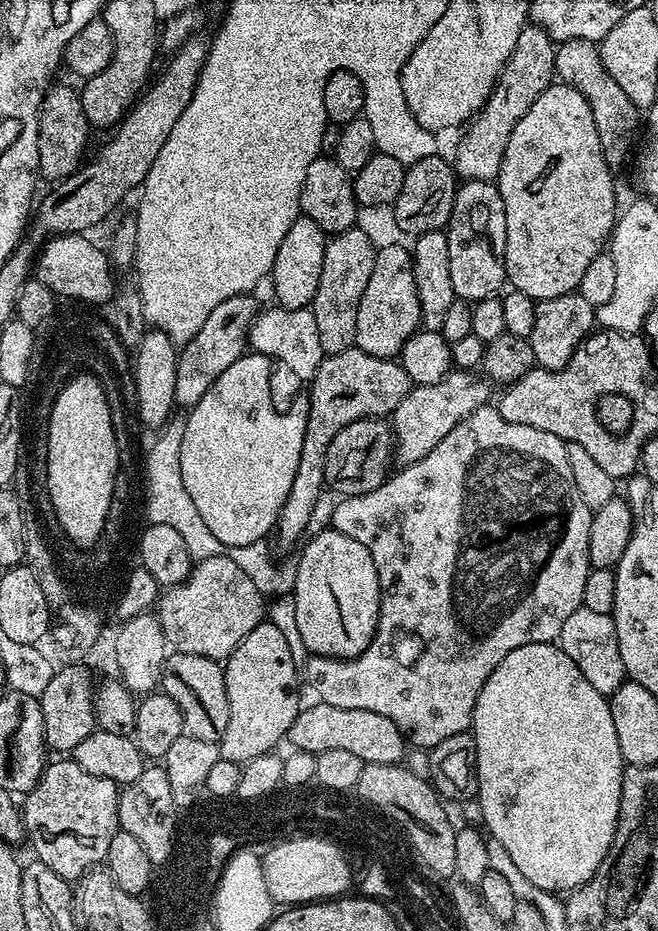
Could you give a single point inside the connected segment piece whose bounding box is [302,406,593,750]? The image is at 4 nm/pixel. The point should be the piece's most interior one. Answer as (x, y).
(479, 548)

